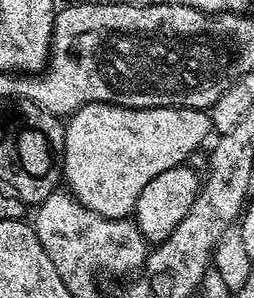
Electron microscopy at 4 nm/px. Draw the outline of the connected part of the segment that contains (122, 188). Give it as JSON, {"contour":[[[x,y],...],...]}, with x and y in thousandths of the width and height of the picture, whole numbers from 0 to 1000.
{"contour":[[[362,342],[299,369],[268,409],[252,621],[331,691],[425,732],[512,728],[539,701],[547,644],[563,644],[579,604],[610,604],[626,577],[717,554],[807,473],[827,473],[831,453],[827,386],[803,369],[756,369],[732,356],[598,356],[535,369],[512,356],[441,356],[429,342]]]}

